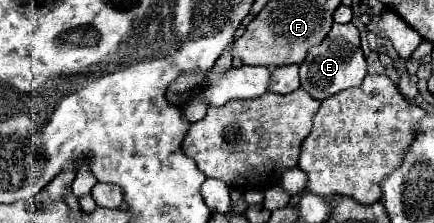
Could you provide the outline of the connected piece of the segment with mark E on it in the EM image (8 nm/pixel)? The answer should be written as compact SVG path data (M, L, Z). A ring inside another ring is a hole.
M351 22L333 24L323 42L313 46L313 50L309 50L305 62L301 64L299 76L301 76L301 88L305 88L317 100L325 100L341 90L361 86L365 76L365 56L361 52L359 30L355 28L355 24Z

